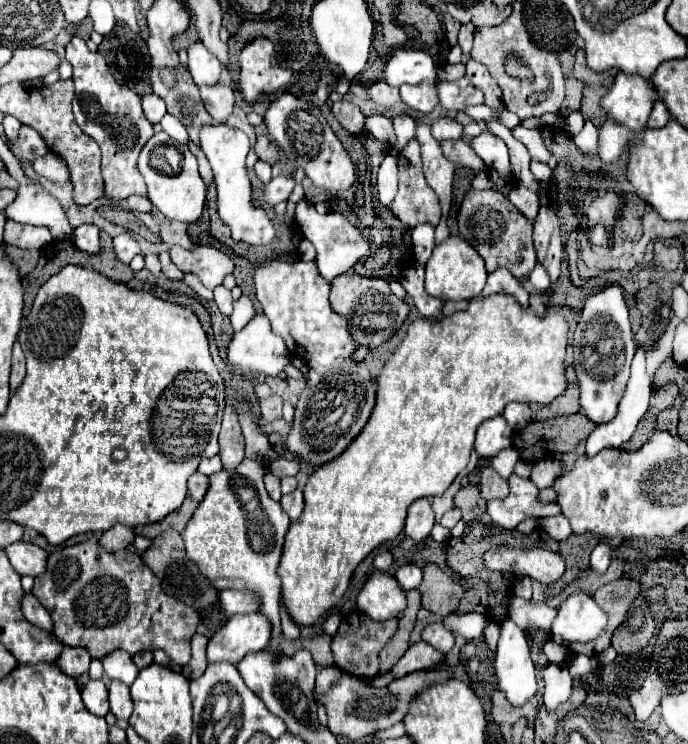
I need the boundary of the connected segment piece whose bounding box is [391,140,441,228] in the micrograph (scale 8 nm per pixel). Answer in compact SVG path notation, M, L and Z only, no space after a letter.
M413 140L399 152L399 192L391 212L407 228L415 228L419 224L439 224L439 200L431 194L431 188L423 178L419 144Z

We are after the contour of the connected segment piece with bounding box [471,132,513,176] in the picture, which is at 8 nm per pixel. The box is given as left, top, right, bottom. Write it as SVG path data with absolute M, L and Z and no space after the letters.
M481 132L477 138L471 140L471 146L477 152L477 156L485 162L485 166L489 166L505 176L513 174L511 164L509 164L507 146L499 136L493 136L489 132Z

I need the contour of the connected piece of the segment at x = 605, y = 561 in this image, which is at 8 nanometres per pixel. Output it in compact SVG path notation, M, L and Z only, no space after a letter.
M603 538L591 554L591 570L599 572L599 574L605 572L611 564L611 556L613 556L613 548L611 548L611 544L607 544L607 538Z

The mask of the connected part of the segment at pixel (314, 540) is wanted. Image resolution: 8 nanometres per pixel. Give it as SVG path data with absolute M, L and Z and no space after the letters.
M491 294L491 296L477 296L469 300L469 308L463 312L455 312L453 316L445 316L441 320L427 320L427 318L415 318L409 328L407 328L407 336L403 338L403 342L399 344L399 348L391 354L391 358L385 362L381 374L377 376L377 404L375 410L367 422L367 426L363 428L363 432L355 438L355 442L351 442L351 446L339 456L335 458L335 462L323 464L323 468L315 470L303 490L305 494L305 510L301 514L299 520L291 522L287 538L285 538L285 546L283 546L283 558L279 564L279 578L281 578L281 594L283 594L283 604L287 608L287 612L291 614L293 622L297 622L299 626L311 626L313 622L317 622L319 618L327 616L329 610L333 610L333 606L341 600L341 596L345 594L351 574L357 568L357 564L377 546L381 546L387 540L397 538L397 534L403 530L405 526L405 518L407 518L407 508L411 506L411 502L415 502L417 498L423 496L439 496L443 494L451 482L457 478L457 474L467 466L469 462L469 454L475 442L475 432L477 426L489 418L495 418L499 414L503 414L505 406L509 402L523 402L523 404L551 404L557 396L561 396L567 388L567 380L565 380L565 352L569 346L569 326L567 326L567 316L561 312L545 312L543 316L537 316L531 308L523 310L519 306L519 302L511 296L511 294Z

